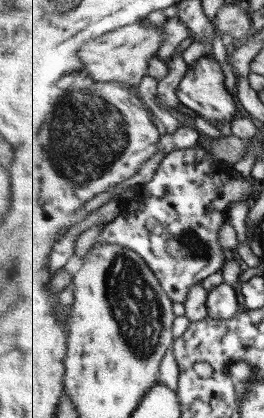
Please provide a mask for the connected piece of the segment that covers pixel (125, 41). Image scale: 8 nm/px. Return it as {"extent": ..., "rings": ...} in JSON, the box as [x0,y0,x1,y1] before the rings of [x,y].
{"extent":[77,21,164,89],"rings":[[[138,21],[82,44],[77,56],[83,63],[83,69],[96,81],[118,81],[123,83],[126,89],[138,87],[144,75],[147,75],[150,57],[158,55],[158,47],[164,41],[164,26],[152,25],[144,26]]]}

